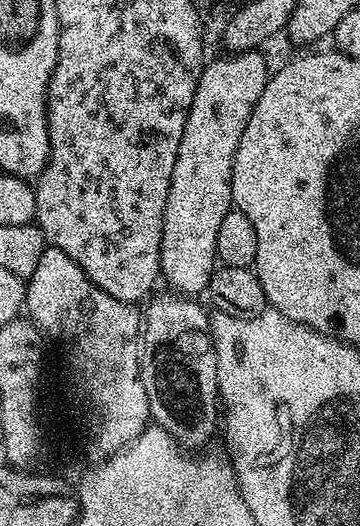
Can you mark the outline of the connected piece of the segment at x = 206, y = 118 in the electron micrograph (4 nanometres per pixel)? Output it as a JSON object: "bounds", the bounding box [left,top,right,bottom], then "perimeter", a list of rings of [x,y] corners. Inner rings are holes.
{"bounds":[160,50,270,298],"perimeter":[[[260,50],[234,52],[220,54],[217,60],[209,59],[198,78],[198,86],[194,90],[186,126],[182,130],[182,142],[178,146],[178,158],[174,162],[174,174],[170,178],[170,194],[166,198],[166,210],[162,218],[160,274],[165,281],[168,279],[169,289],[189,298],[195,297],[197,295],[195,292],[203,293],[207,289],[218,264],[216,258],[218,230],[222,227],[222,218],[226,218],[226,214],[233,207],[234,154],[238,150],[242,130],[246,130],[246,122],[250,122],[250,114],[254,114],[254,106],[258,98],[262,98],[262,90],[270,75],[270,67],[268,68],[262,53],[263,51]]]}

